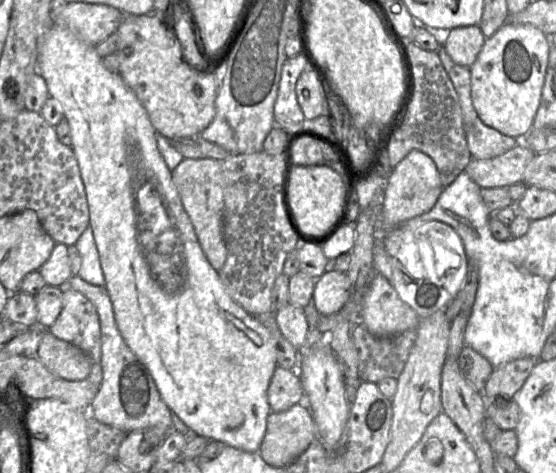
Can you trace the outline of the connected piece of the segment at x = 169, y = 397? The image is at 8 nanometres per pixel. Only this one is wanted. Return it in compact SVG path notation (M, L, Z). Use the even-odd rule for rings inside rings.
M52 25L46 32L38 39L37 44L38 49L38 56L37 56L37 71L38 73L43 77L43 79L46 82L47 89L49 96L51 98L54 98L58 100L62 106L64 119L67 120L69 127L70 127L70 134L72 139L72 146L73 152L75 154L75 157L78 162L81 178L84 184L88 208L89 208L89 219L90 223L89 225L92 228L96 247L99 253L100 258L100 264L103 270L103 274L105 277L105 288L107 292L109 293L113 310L114 310L114 317L117 324L117 327L126 342L127 346L132 350L132 352L138 356L142 362L147 366L149 369L155 384L157 386L157 389L164 400L164 402L167 404L169 409L173 412L175 412L180 419L197 435L204 436L210 440L219 440L223 442L224 444L228 446L232 446L238 449L241 449L243 451L247 452L258 452L259 447L261 445L261 442L263 440L265 431L266 431L266 424L267 424L267 417L270 413L270 406L268 403L268 396L267 396L267 390L269 386L270 379L273 375L273 372L278 365L276 362L277 358L277 341L275 337L271 334L271 332L253 315L248 313L241 305L239 305L236 301L234 301L230 295L225 290L225 287L219 277L218 272L212 267L212 265L209 263L208 259L206 258L199 241L197 239L193 224L185 211L181 198L179 196L179 193L175 187L175 184L172 180L172 171L169 170L167 167L161 153L159 152L158 145L157 145L157 135L155 128L153 127L149 116L141 104L141 102L138 100L135 93L125 84L122 77L119 73L112 73L109 70L105 68L103 65L102 58L97 54L95 46L89 45L83 41L81 41L78 37L76 37L66 26L56 26Z

